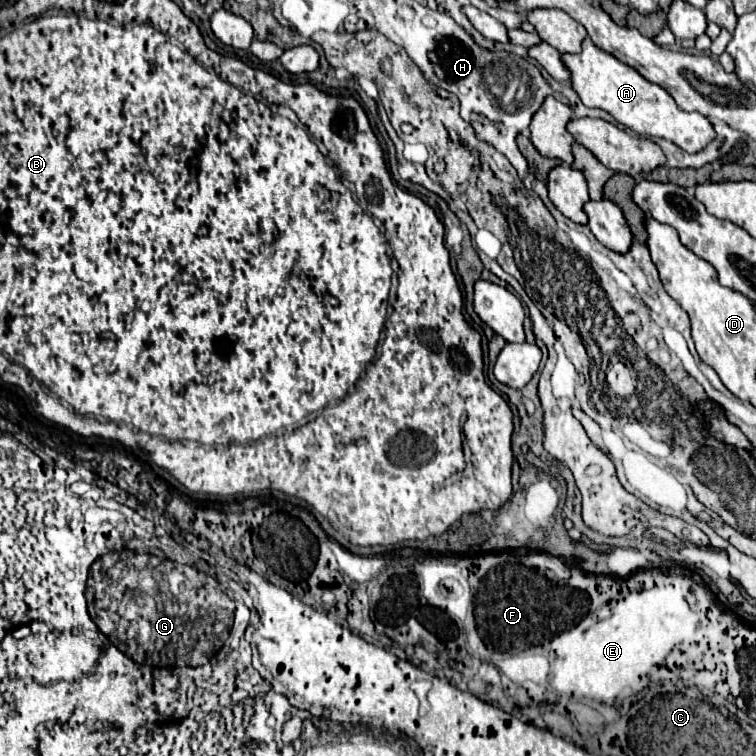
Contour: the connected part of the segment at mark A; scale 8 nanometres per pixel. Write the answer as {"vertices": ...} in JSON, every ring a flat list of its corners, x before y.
{"vertices":[[589,38,583,40,583,50,579,54,563,54,561,60,565,68,569,68,573,90,579,94,581,102,589,108,609,112,619,124,625,124,633,132,661,136,691,154,703,150,715,138,713,126,705,116,681,110,663,88,647,82,635,68,623,66,615,56,597,50]]}

